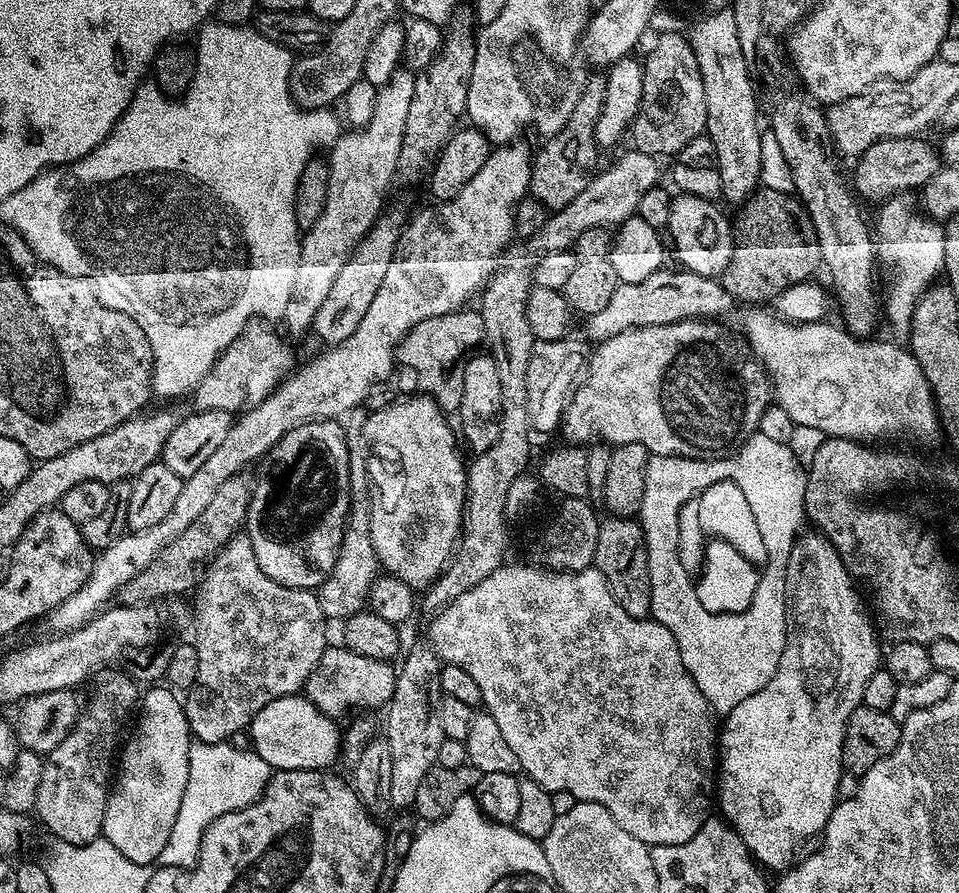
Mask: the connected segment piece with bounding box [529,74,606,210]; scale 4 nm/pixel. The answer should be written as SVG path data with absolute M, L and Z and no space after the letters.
M589 75L588 85L584 87L582 98L578 98L578 106L574 106L574 114L570 114L570 122L566 122L566 126L562 126L562 130L558 134L547 137L541 143L544 145L541 146L540 153L537 154L536 152L534 159L531 161L532 177L529 180L531 195L538 203L549 210L559 210L570 206L570 202L574 202L574 198L578 198L578 194L582 194L582 190L588 185L588 181L597 167L597 165L595 166L596 152L598 153L596 119L602 114L605 90L606 79L603 75Z

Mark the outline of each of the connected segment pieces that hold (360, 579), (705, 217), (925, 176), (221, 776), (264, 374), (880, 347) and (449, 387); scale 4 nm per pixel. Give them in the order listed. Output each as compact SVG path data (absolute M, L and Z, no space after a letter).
M357 495L352 501L352 508L348 511L348 525L344 527L344 537L336 555L336 565L332 568L331 574L320 583L319 588L315 589L318 606L322 606L325 621L343 622L366 608L368 591L381 571L380 560L374 550L371 517L371 499L367 495Z
M677 195L671 201L666 213L668 232L676 247L679 267L685 272L693 272L711 278L723 277L732 257L732 224L720 213L719 203L697 196Z
M919 135L910 137L890 137L888 140L874 142L869 149L862 153L855 161L856 169L852 176L856 179L854 188L861 197L868 200L883 202L897 194L908 194L911 188L923 189L934 174L938 174L942 167L939 151L932 148Z
M232 742L195 745L196 765L189 770L189 781L186 782L186 790L182 794L181 809L178 810L177 821L174 822L171 845L166 852L167 858L172 859L169 861L195 861L204 832L215 822L216 817L256 803L266 790L273 768L257 752L244 748L235 748Z
M249 327L216 359L216 365L208 372L207 378L194 390L197 409L244 413L262 402L293 371L292 352L287 344L289 341L279 331L276 333L268 328L256 327Z
M744 310L740 316L739 335L746 341L751 353L764 365L764 370L768 374L768 379L772 385L772 395L775 403L780 403L780 408L796 424L801 424L804 428L813 428L816 432L825 432L823 435L837 440L858 440L861 442L876 442L879 436L912 436L915 432L920 432L923 428L929 428L934 434L940 432L940 418L934 414L934 405L932 402L932 391L922 374L911 351L907 347L899 348L896 344L883 344L877 338L864 339L849 334L847 328L839 323L828 324L821 322L819 324L792 324L788 320L782 320L779 316L768 310Z
M461 310L442 317L432 317L420 322L408 336L401 341L398 351L398 367L394 372L394 381L400 394L427 394L452 414L462 402L462 365L468 357L485 347L488 335L486 322L482 322L479 311Z

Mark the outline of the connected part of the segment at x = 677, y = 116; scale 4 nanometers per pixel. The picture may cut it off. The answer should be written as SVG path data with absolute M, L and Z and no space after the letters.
M666 32L655 37L656 45L648 52L648 57L643 57L642 63L644 65L644 81L642 82L642 102L638 114L632 119L632 127L630 129L630 141L632 140L631 147L635 151L646 154L647 156L654 156L657 158L675 157L676 153L682 150L682 146L686 146L686 142L690 142L690 138L698 138L705 135L708 126L708 107L706 106L706 90L702 86L702 74L698 66L698 58L694 58L694 50L692 49L691 39L687 35L679 32Z

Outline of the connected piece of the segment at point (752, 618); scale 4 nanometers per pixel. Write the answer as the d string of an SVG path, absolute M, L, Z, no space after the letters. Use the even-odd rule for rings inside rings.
M741 448L733 456L727 456L724 460L687 460L681 456L652 456L646 466L646 492L660 492L660 494L642 494L642 506L638 517L640 526L644 530L644 537L648 543L648 569L650 570L650 586L652 587L651 619L657 620L662 626L674 634L674 638L680 647L682 662L686 670L694 678L698 690L708 699L708 707L716 714L727 714L738 702L750 698L750 694L758 694L762 686L774 678L778 670L780 655L786 642L788 633L788 610L786 607L786 566L790 558L790 550L795 546L798 533L801 531L800 523L805 523L804 515L804 482L806 468L803 463L797 468L786 466L786 478L770 478L770 468L764 466L758 460L748 460L746 454L742 454ZM712 480L730 480L742 488L742 492L748 496L750 504L748 510L754 518L756 530L762 536L762 544L770 550L770 566L766 568L764 576L758 574L758 569L751 564L746 566L746 554L742 550L728 556L716 556L716 546L728 545L728 538L722 534L712 532L706 536L706 532L698 530L698 572L694 578L686 581L686 588L692 592L664 592L664 568L669 568L672 574L682 571L676 555L682 550L682 538L678 532L678 510L686 510L688 506L694 506L698 488L710 484Z

